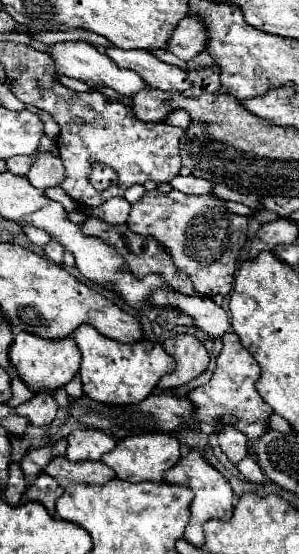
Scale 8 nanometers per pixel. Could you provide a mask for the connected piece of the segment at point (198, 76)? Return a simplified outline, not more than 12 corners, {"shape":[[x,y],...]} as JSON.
{"shape":[[217,67],[187,71],[193,87],[185,97],[215,93],[221,87]]}

